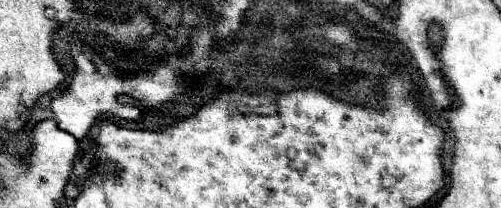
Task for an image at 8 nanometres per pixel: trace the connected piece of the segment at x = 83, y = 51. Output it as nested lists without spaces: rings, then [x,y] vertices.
[[[73,42],[71,44],[71,56],[75,60],[75,66],[77,66],[77,72],[73,74],[73,82],[71,82],[71,88],[61,94],[59,98],[53,100],[51,108],[53,108],[53,114],[55,114],[55,122],[59,124],[61,130],[73,134],[77,140],[85,138],[89,128],[93,126],[93,122],[99,118],[99,116],[115,116],[115,118],[121,118],[121,120],[131,120],[131,122],[139,122],[139,114],[137,114],[137,108],[133,106],[123,106],[117,102],[117,96],[121,92],[129,92],[133,88],[133,84],[141,78],[119,78],[119,74],[105,74],[105,72],[113,72],[113,68],[93,50],[85,48],[81,42]]]

